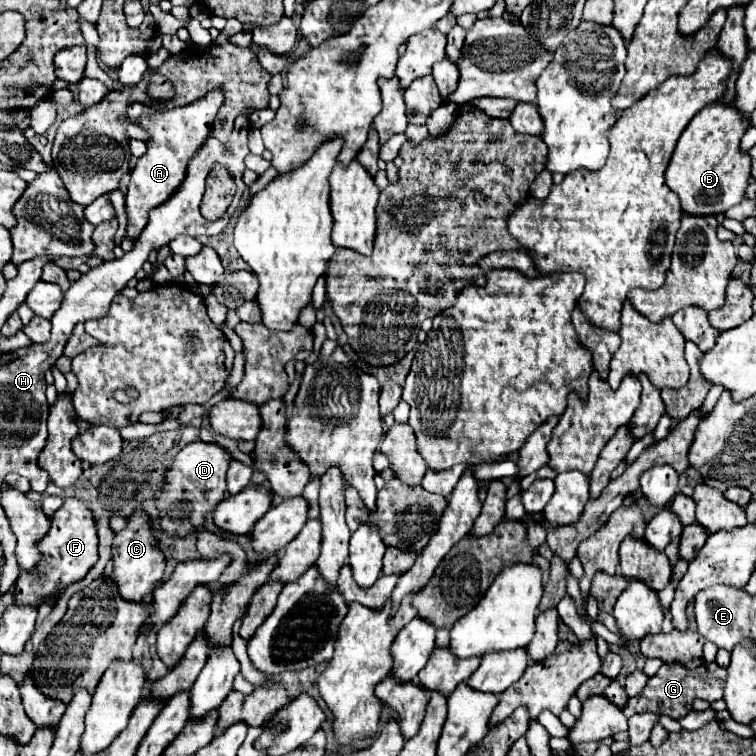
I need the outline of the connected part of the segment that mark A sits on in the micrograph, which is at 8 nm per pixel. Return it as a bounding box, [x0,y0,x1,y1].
[126,89,224,239]

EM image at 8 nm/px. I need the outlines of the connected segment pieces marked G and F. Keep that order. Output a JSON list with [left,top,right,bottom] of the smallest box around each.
[[624,663,726,719],[14,497,98,605]]

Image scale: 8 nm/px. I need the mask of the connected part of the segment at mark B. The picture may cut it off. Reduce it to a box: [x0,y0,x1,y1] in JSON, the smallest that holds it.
[666,101,752,215]

